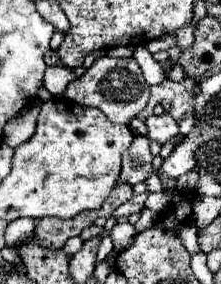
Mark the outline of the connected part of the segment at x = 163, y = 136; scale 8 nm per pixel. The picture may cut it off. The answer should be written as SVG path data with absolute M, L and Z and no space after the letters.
M151 115L147 121L147 137L149 141L157 141L159 145L165 145L173 137L179 135L179 125L171 115Z

